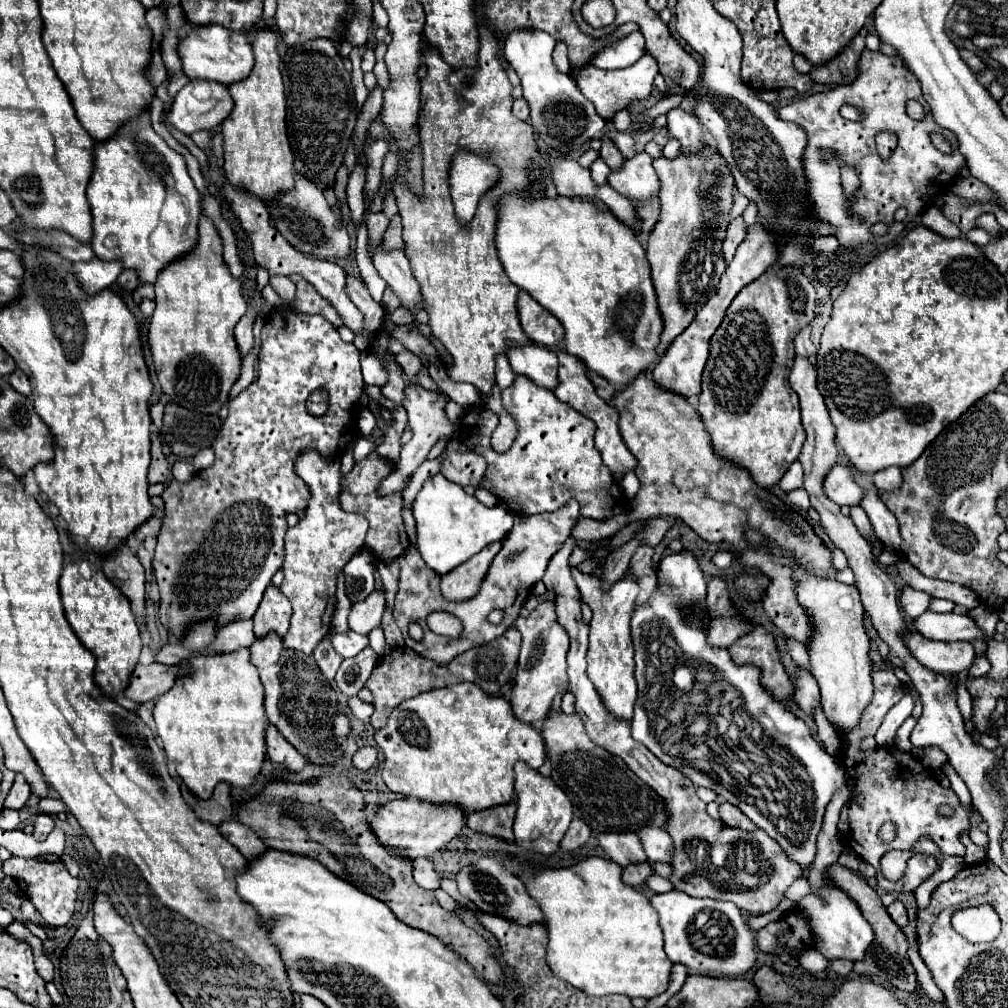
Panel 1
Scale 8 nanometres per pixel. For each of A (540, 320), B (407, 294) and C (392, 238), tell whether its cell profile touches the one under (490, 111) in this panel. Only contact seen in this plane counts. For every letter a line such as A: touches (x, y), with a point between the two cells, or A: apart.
A: touches (519, 320)
B: touches (414, 277)
C: touches (401, 231)

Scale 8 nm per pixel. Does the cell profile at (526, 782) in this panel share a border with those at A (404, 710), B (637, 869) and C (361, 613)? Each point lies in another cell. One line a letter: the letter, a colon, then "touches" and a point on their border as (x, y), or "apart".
A: touches (514, 774)
B: apart
C: apart

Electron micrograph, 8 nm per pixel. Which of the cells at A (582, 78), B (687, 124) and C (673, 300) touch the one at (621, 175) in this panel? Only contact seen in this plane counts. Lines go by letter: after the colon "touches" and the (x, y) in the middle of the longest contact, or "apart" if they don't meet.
A: apart
B: apart
C: touches (657, 176)

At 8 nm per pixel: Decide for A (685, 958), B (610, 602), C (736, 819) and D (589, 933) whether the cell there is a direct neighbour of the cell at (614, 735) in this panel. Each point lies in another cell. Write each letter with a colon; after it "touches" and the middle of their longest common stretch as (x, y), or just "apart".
A: touches (712, 899)
B: touches (593, 683)
C: touches (734, 826)
D: apart

